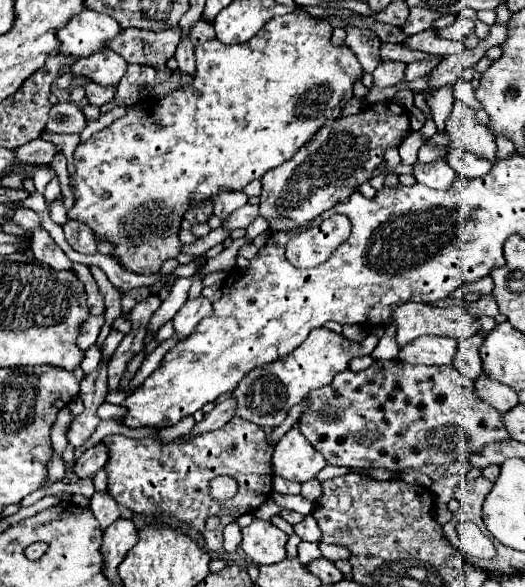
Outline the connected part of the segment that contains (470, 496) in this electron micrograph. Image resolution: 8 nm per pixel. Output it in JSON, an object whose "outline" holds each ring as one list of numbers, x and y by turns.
{"outline":[[479,476,479,478,471,480,471,482,465,482,465,480,463,480,463,482,455,488,455,498,461,502,461,508,453,514,453,520,443,526,443,532,445,532,447,538,455,538,455,536,453,536,453,534,455,534,455,526,457,526,459,522,465,522,465,520,475,522,475,524,481,528,481,532,487,534,487,528,485,528,485,524,483,524,483,520,481,520,481,506,483,506,485,496,489,494,491,486,493,486,493,484,491,484,487,478,481,478,481,476]]}

